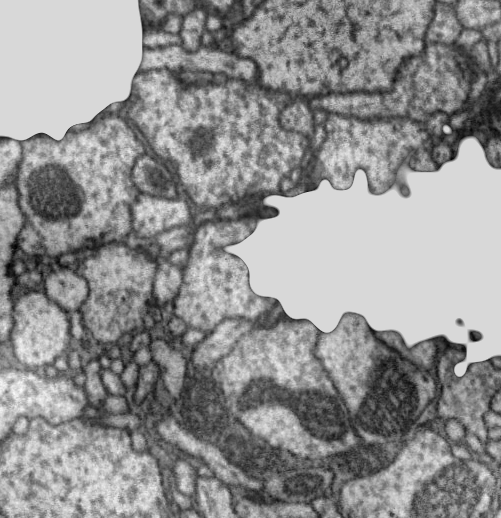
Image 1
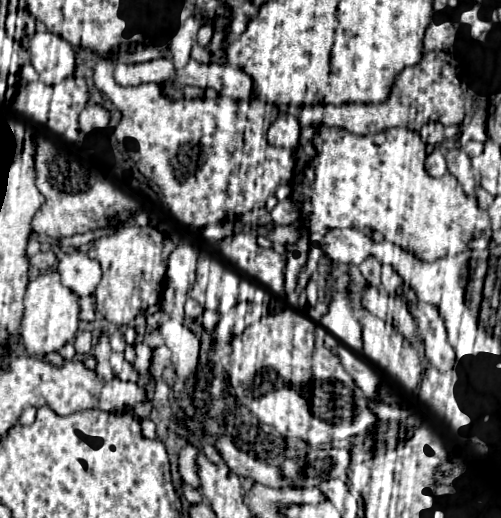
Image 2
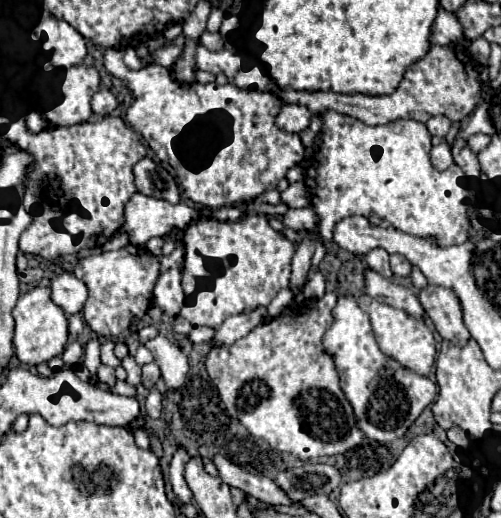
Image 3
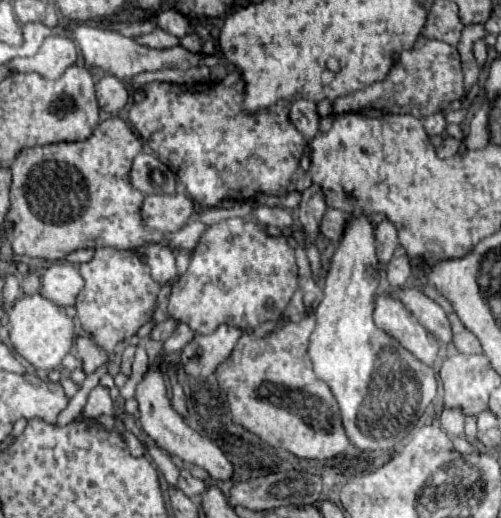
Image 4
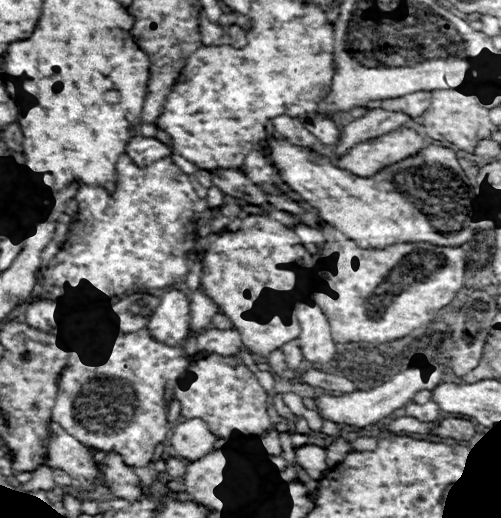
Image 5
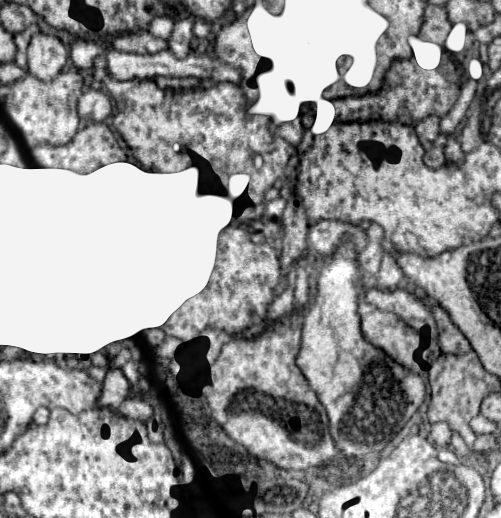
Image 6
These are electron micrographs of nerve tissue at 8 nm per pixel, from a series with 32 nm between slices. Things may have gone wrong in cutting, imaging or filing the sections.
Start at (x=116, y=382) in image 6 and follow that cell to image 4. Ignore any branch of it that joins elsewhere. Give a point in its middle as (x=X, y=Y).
(x=98, y=403)

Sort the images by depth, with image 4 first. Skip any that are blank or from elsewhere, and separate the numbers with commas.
4, 5, 6, 1, 2, 3

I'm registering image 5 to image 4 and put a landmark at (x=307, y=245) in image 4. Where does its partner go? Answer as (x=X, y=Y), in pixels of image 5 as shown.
(x=263, y=202)

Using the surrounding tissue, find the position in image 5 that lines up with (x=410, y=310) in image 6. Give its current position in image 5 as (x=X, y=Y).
(x=366, y=129)

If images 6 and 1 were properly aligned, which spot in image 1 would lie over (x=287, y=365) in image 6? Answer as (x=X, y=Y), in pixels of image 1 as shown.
(x=303, y=357)

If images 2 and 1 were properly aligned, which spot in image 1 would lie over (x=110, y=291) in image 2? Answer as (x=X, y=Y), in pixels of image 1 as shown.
(x=97, y=308)

